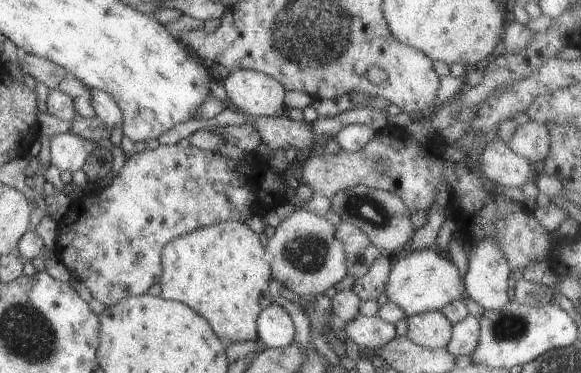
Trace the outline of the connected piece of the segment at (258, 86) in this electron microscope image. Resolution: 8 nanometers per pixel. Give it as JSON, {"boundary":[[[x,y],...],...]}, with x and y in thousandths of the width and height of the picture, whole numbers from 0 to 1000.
{"boundary":[[[441,188],[398,190],[382,231],[396,279],[425,308],[461,314],[489,282],[492,241],[470,206]]]}

